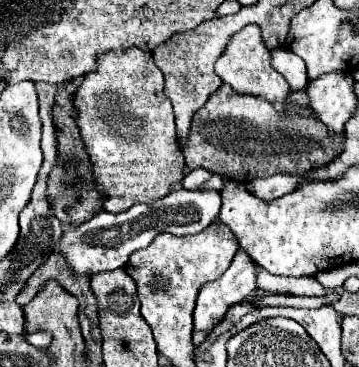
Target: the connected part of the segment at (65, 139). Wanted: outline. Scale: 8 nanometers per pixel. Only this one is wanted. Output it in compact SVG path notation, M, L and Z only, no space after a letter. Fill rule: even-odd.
M73 81L61 83L55 95L53 103L53 125L57 135L57 159L47 179L47 201L51 201L53 215L63 223L71 227L79 227L87 219L91 219L99 209L103 209L103 203L107 201L107 195L97 187L97 181L93 177L93 167L87 155L87 147L83 143L79 125L75 123L75 87Z

